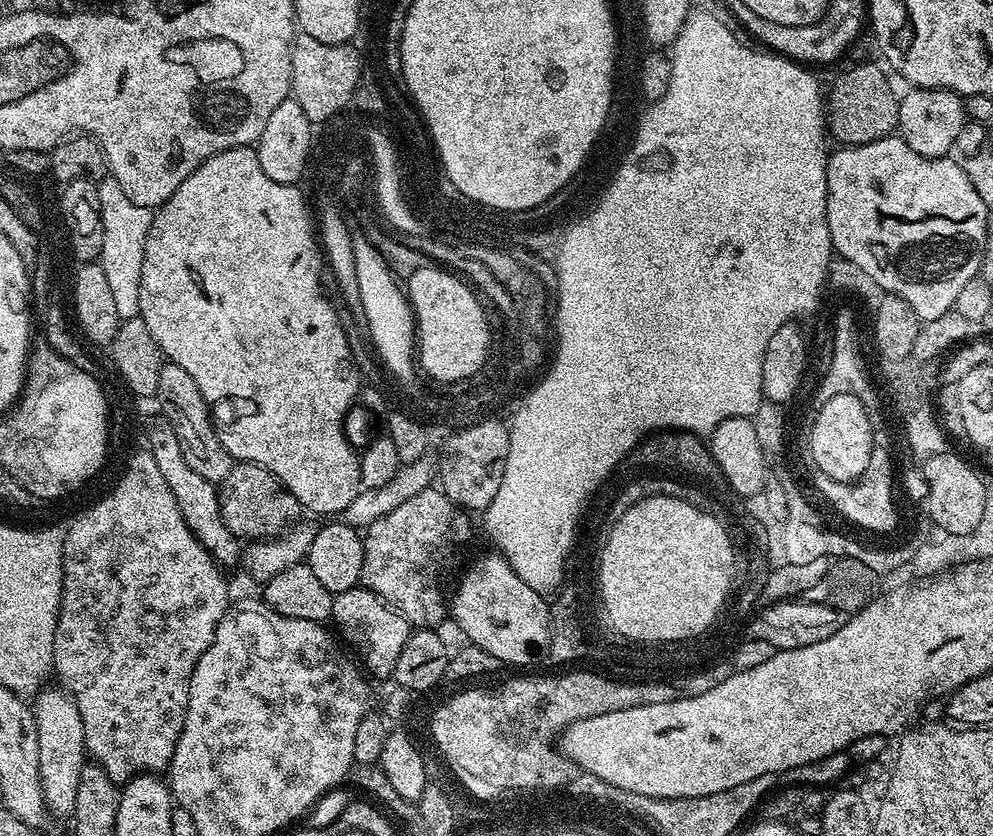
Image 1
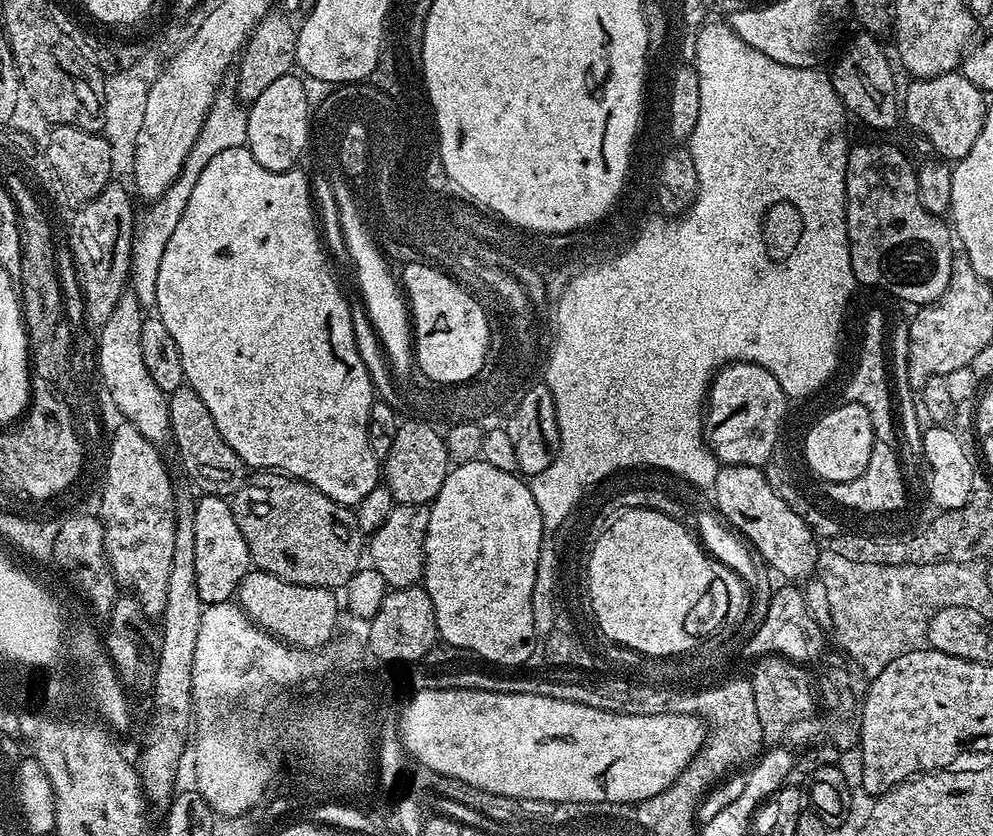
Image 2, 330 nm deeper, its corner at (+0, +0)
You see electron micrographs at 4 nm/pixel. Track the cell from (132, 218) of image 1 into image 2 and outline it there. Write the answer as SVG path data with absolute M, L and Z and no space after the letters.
M225 78L220 84L220 92L208 116L204 119L202 130L190 150L186 154L186 162L182 166L179 178L168 187L168 191L155 197L152 204L139 217L132 233L132 270L130 273L130 290L138 298L145 310L155 309L158 298L158 266L162 266L162 254L166 251L166 242L170 242L170 234L178 226L178 218L182 218L182 210L186 210L186 202L190 202L190 190L202 178L202 170L210 166L210 161L222 150L243 148L248 143L248 108L236 96L236 81Z

